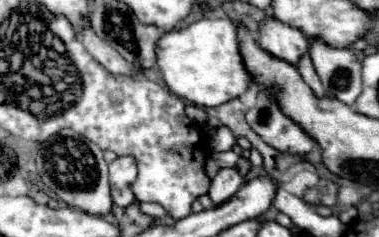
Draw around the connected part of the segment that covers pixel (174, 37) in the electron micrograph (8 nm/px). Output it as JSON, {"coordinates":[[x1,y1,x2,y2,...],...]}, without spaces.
{"coordinates":[[205,18,191,26,167,32,155,46,157,68,167,88,197,106,219,106,241,96,253,82,243,66,235,22,229,18]]}

